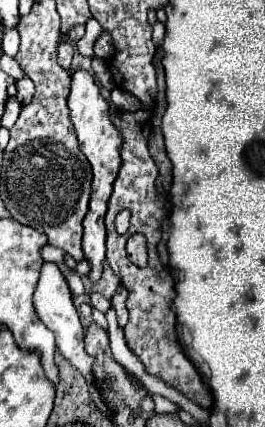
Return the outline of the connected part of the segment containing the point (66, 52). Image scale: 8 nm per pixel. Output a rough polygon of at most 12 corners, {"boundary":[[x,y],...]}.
{"boundary":[[59,44],[57,60],[65,70],[71,68],[73,46]]}

